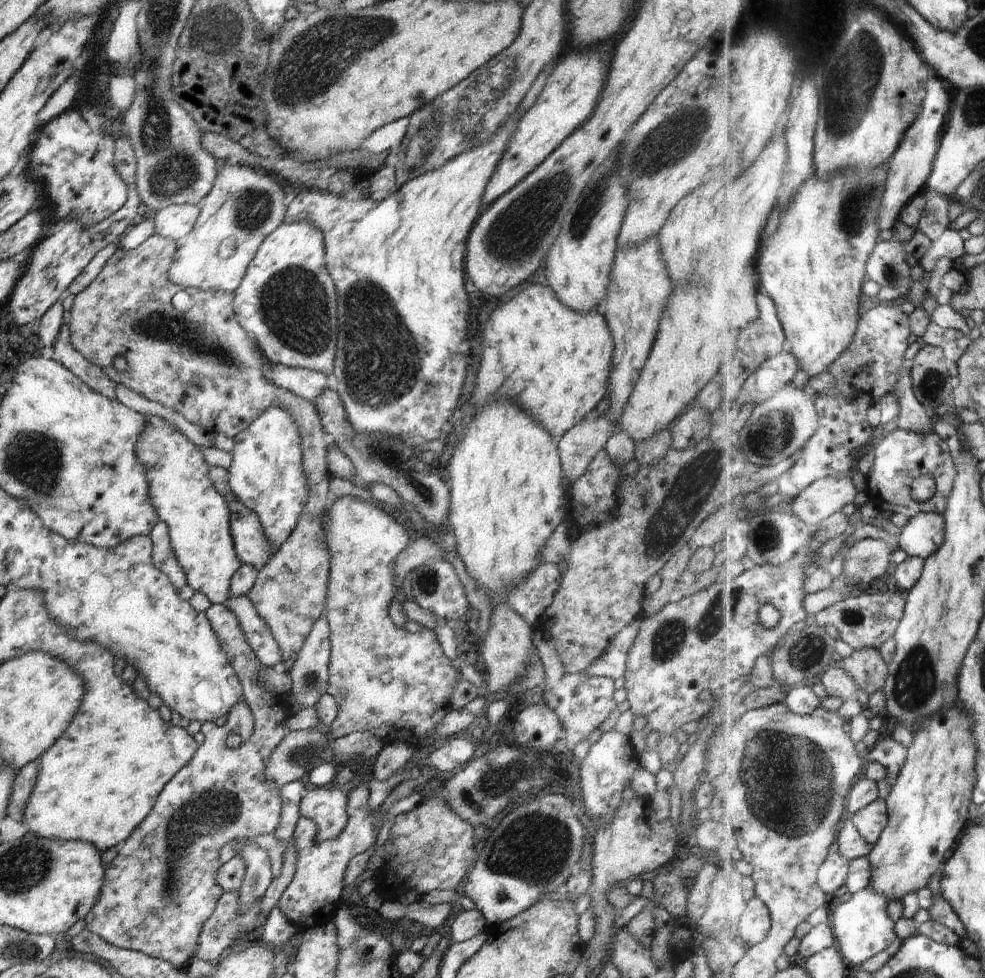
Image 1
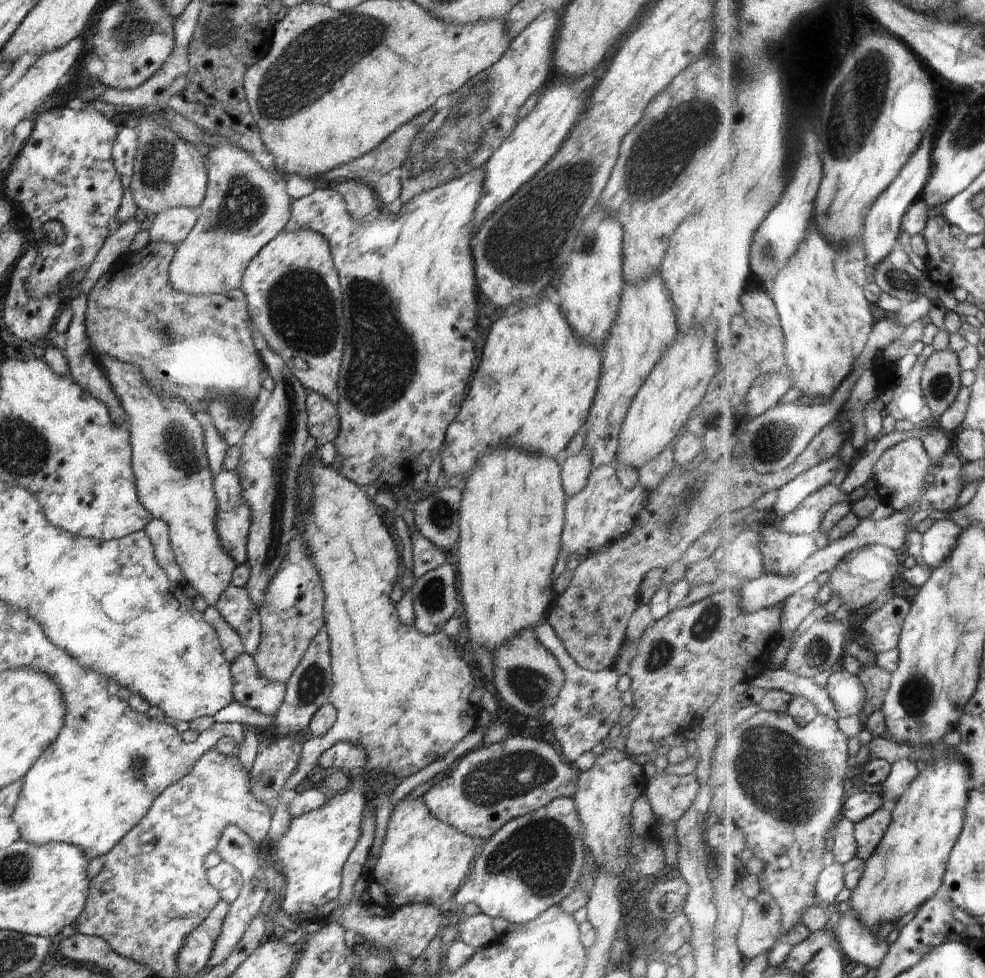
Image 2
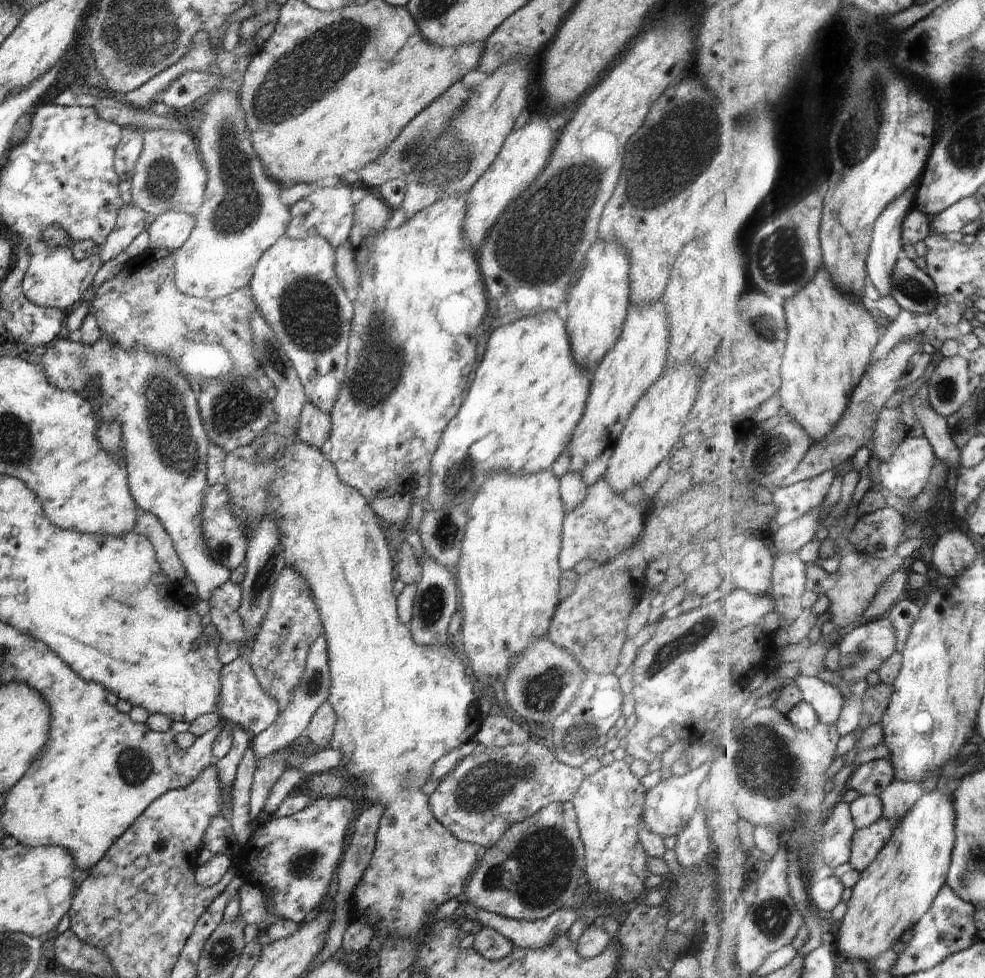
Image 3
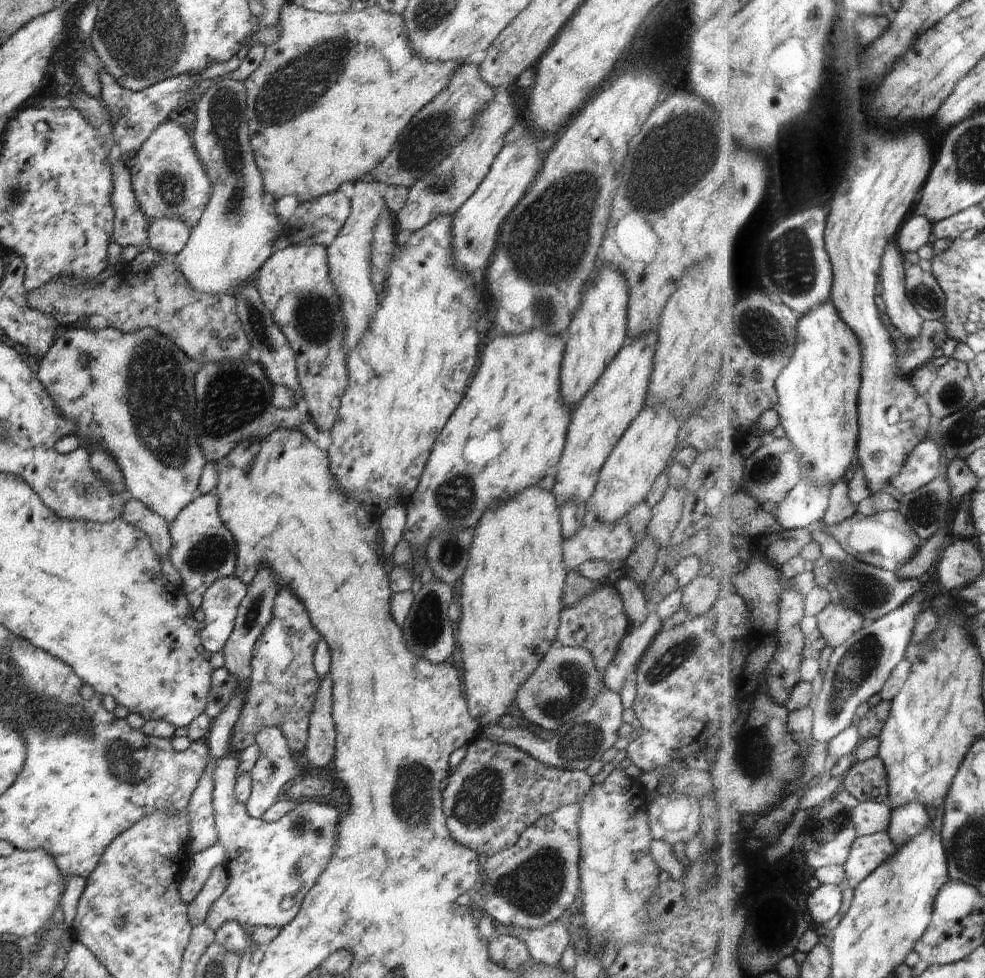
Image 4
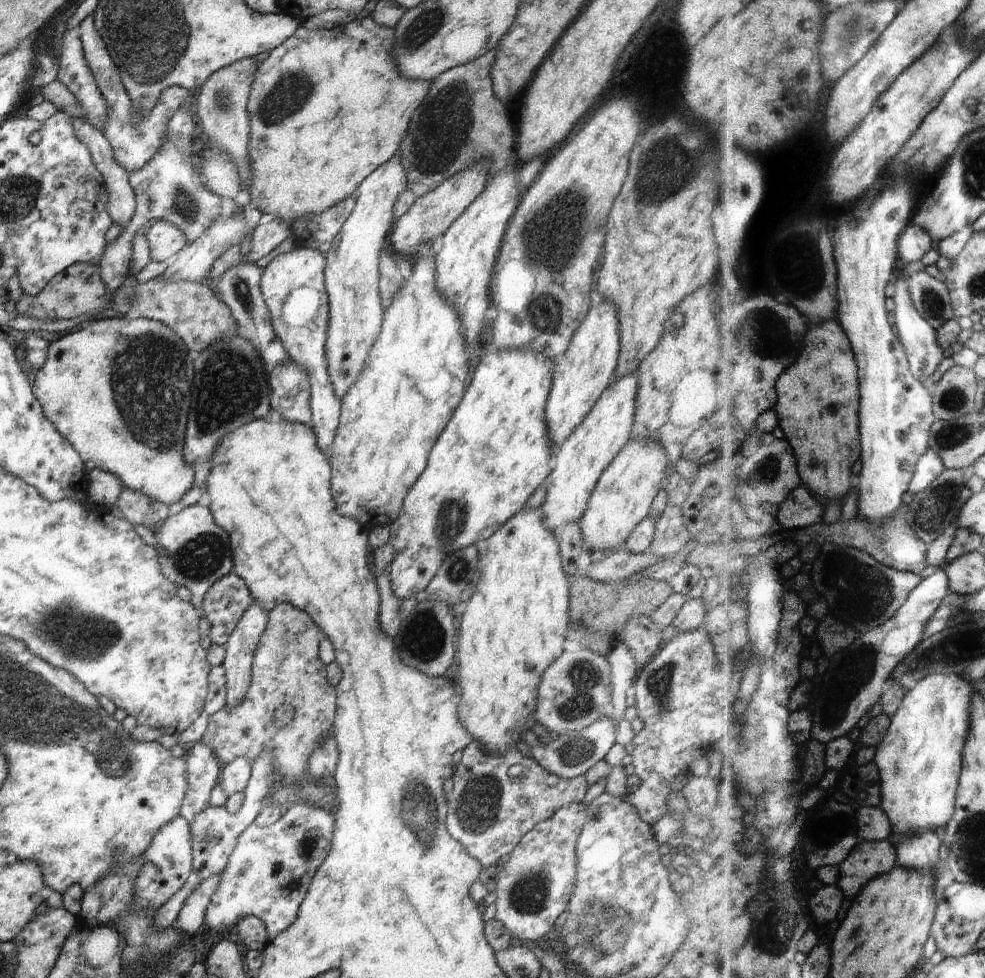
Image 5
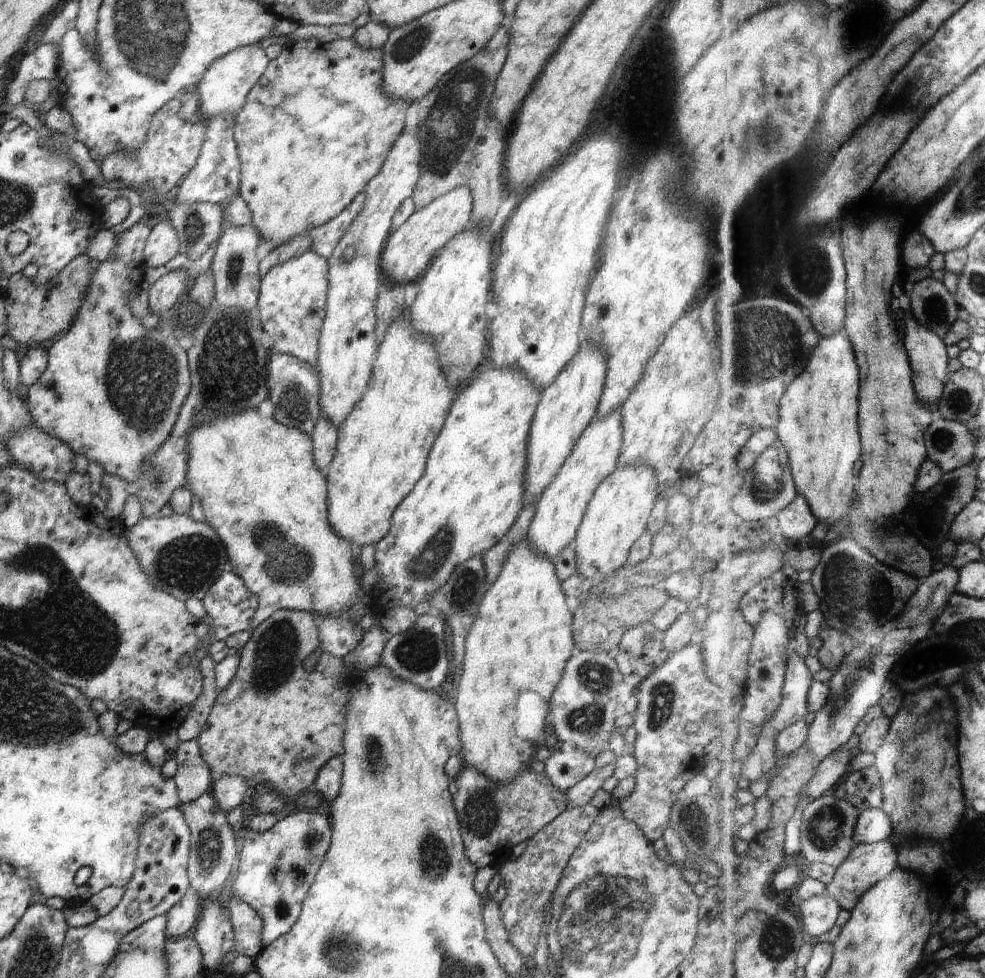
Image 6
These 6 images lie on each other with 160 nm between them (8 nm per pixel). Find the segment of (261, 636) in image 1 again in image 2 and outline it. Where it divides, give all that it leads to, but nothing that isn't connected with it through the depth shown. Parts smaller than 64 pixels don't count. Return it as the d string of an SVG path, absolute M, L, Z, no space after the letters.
M228 586L218 597L216 610L240 635L246 653L254 656L259 647L261 622L259 610L250 600L246 587Z

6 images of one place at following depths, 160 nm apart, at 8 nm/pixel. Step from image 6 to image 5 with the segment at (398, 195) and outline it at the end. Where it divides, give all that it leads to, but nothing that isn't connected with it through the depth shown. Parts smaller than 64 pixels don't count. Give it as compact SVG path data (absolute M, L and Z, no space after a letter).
M398 152L395 156L377 170L374 170L356 190L357 200L348 220L332 242L330 251L325 254L327 261L324 270L325 290L329 297L329 318L327 338L325 343L325 358L327 361L328 377L331 379L336 397L340 400L357 382L358 376L365 368L372 346L376 343L381 332L383 313L379 294L379 261L383 248L387 244L390 231L393 229L393 207L401 193L407 189L407 173L401 164Z

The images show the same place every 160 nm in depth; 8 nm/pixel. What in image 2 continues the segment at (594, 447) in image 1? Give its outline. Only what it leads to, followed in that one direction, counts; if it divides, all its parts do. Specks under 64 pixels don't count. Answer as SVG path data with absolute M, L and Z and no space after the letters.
M584 448L566 460L560 460L561 481L568 498L577 495L586 486L593 464L589 451Z

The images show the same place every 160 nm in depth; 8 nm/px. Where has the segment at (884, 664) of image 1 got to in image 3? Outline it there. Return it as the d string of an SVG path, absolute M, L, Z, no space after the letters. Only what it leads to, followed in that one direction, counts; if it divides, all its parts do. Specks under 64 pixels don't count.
M880 684L876 688L867 690L862 699L862 728L870 728L874 724L883 725L892 694L894 694L894 686L890 686L890 684Z

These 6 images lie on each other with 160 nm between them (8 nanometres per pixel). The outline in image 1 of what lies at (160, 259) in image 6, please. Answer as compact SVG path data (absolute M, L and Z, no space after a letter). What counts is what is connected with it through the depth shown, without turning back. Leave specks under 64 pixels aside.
M188 203L167 206L155 215L153 220L155 234L177 241L192 230L199 212L200 209L197 205Z

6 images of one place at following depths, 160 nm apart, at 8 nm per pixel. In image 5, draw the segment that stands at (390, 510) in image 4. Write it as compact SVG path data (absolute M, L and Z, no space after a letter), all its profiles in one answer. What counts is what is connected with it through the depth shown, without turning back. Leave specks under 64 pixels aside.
M389 567L381 572L375 580L377 590L381 599L379 609L379 628L383 630L383 634L390 639L398 633L398 628L402 622L399 610L403 601L395 596L392 591Z

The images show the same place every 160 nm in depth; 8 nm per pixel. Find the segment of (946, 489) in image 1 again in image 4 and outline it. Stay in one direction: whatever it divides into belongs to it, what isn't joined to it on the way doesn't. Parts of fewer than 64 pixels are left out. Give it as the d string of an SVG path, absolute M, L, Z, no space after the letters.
M934 439L924 440L916 448L916 454L909 458L904 472L893 482L893 488L897 488L903 494L910 494L934 482L942 470L941 447Z

